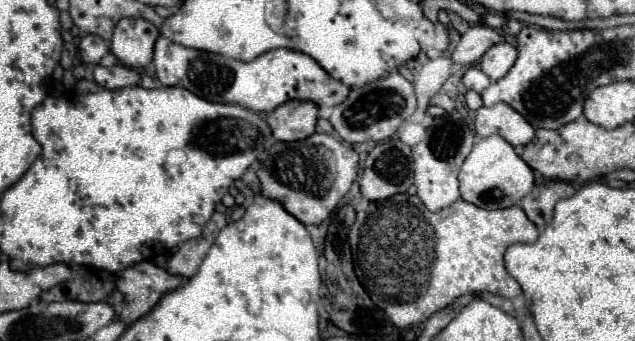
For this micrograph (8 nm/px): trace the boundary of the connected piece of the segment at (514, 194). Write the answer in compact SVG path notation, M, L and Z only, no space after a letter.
M499 135L479 139L473 145L473 151L469 153L469 157L465 159L459 171L461 197L485 209L503 209L503 207L517 205L533 189L533 181L535 179L531 167Z

